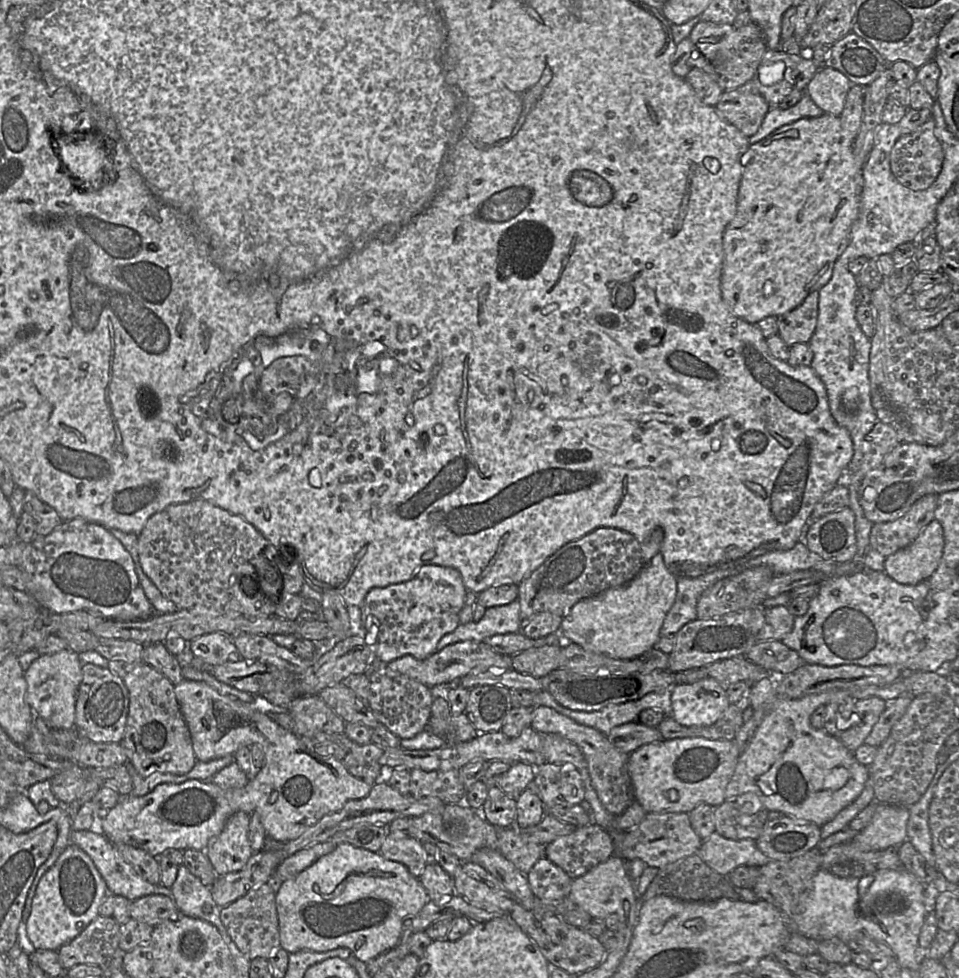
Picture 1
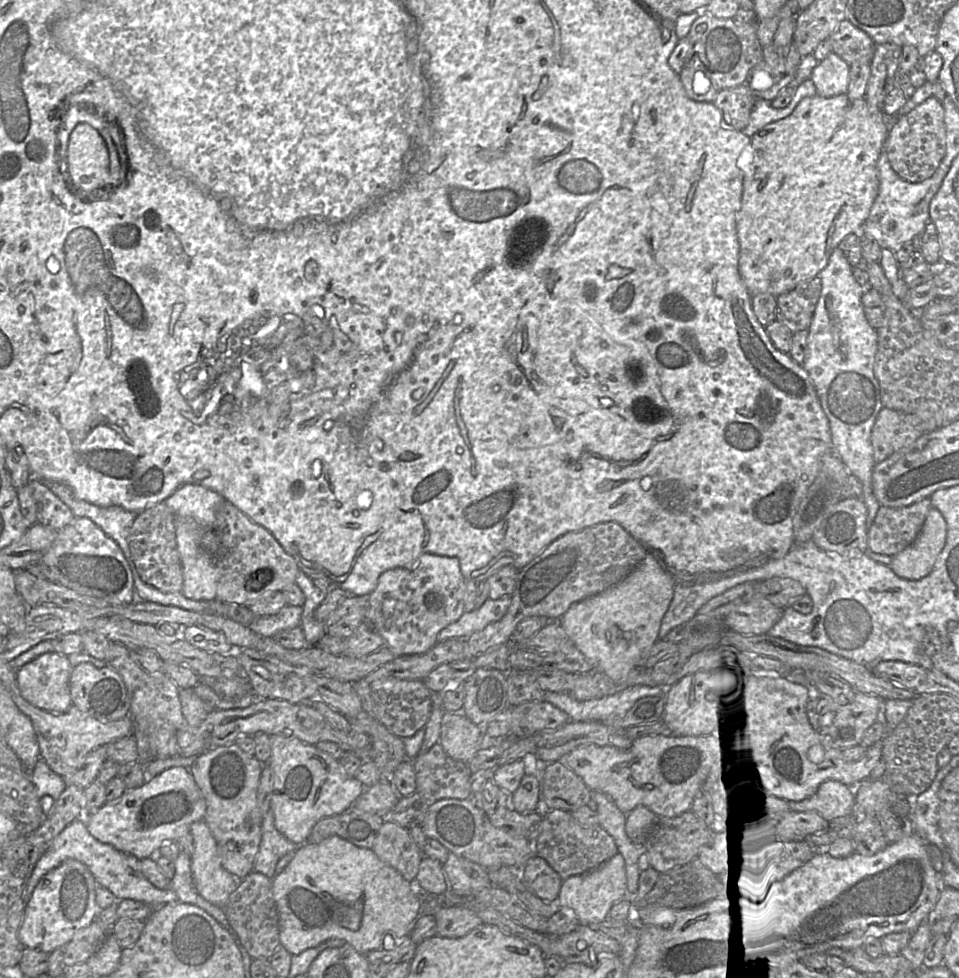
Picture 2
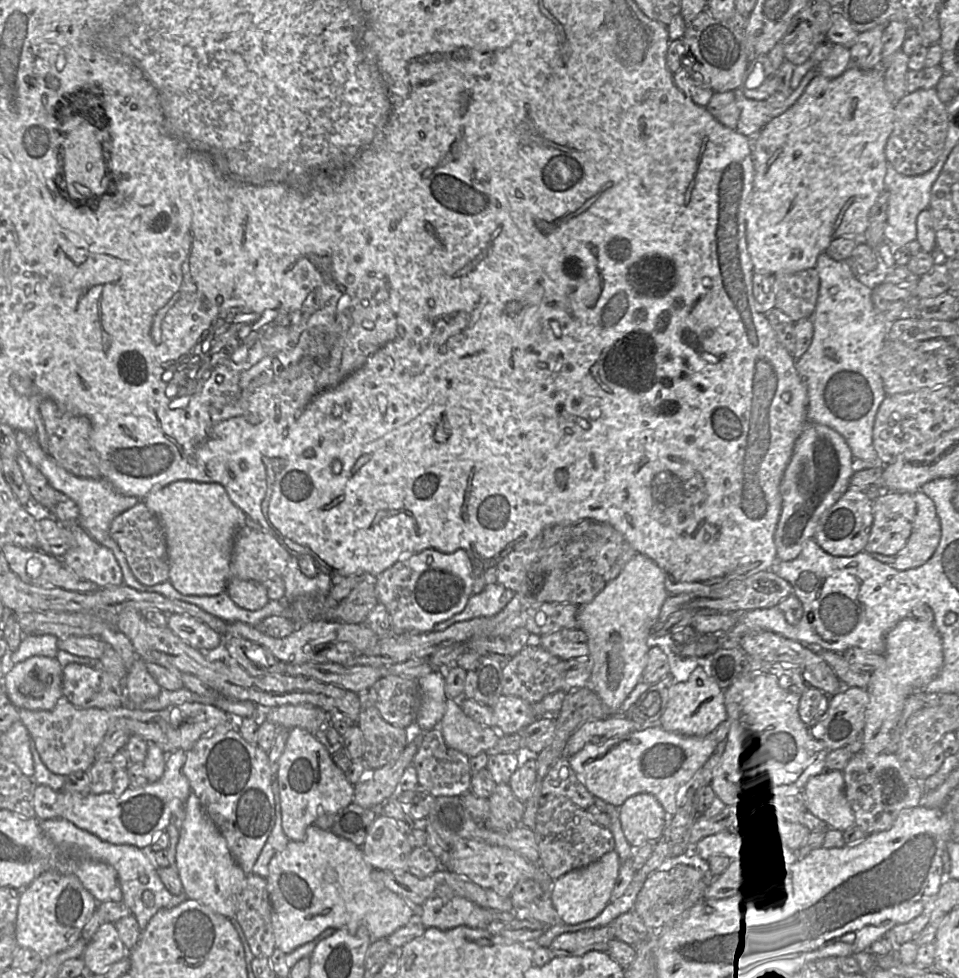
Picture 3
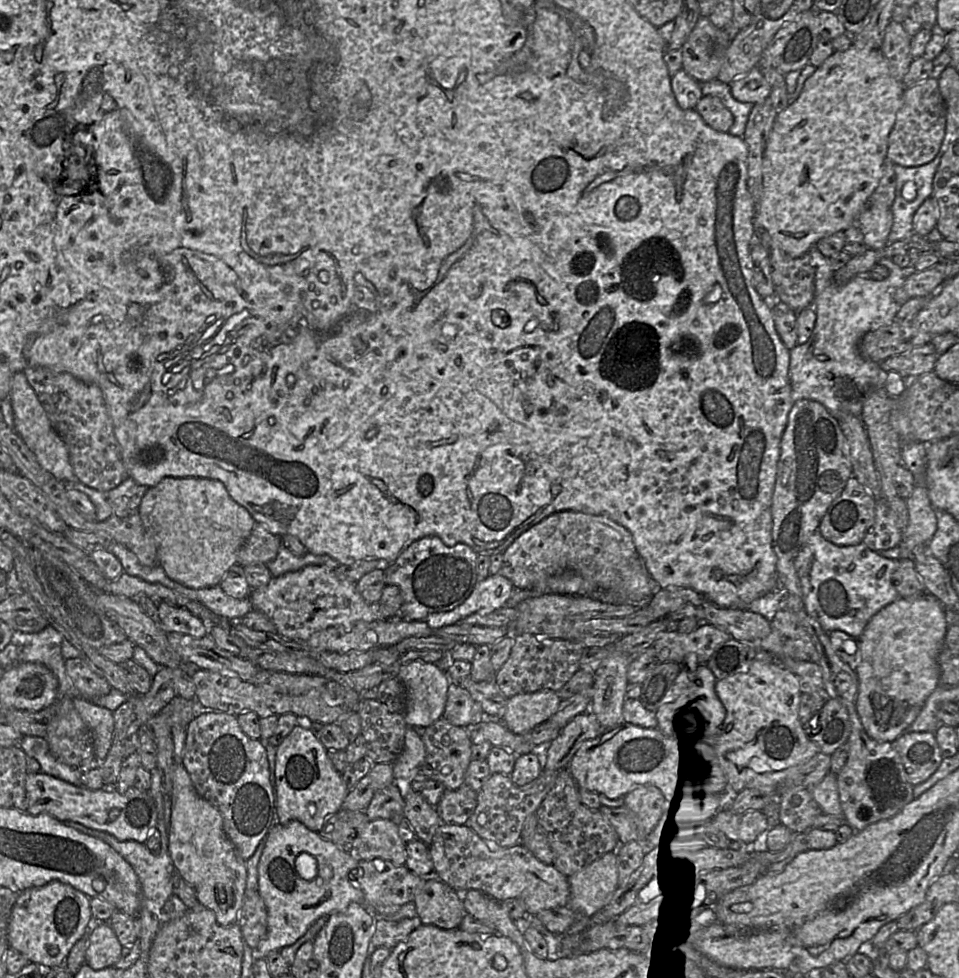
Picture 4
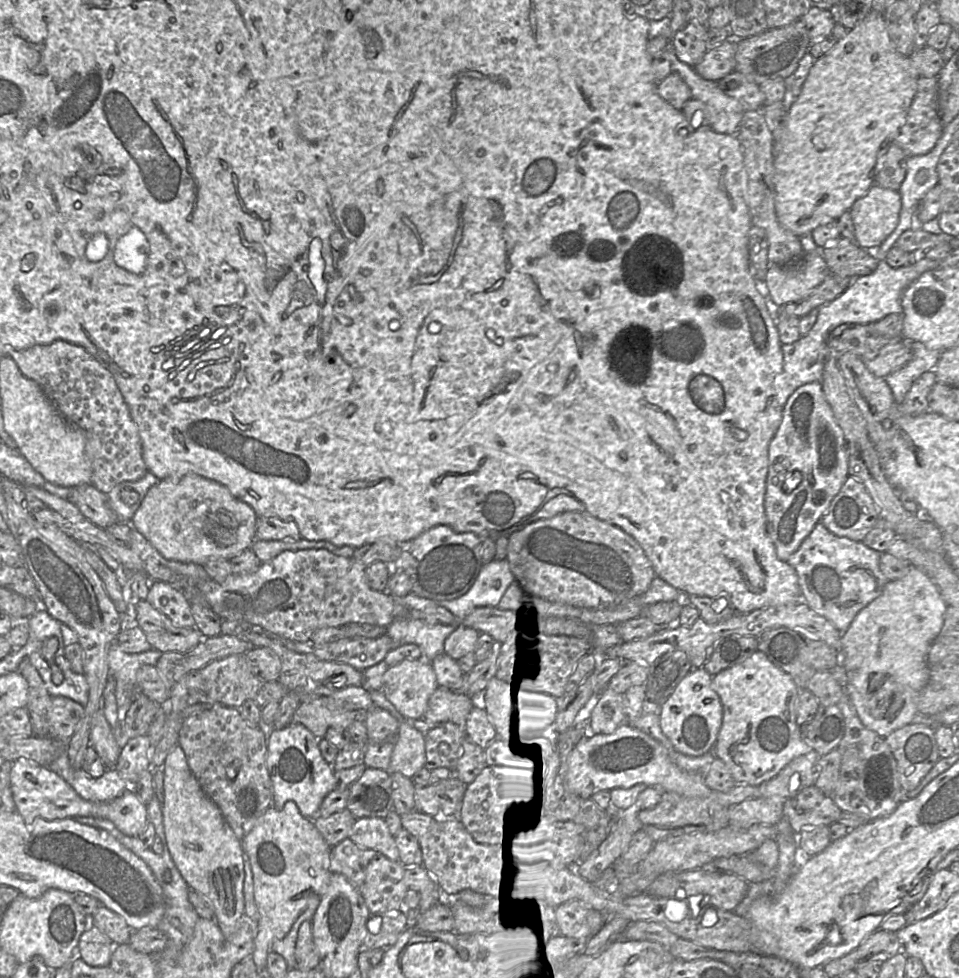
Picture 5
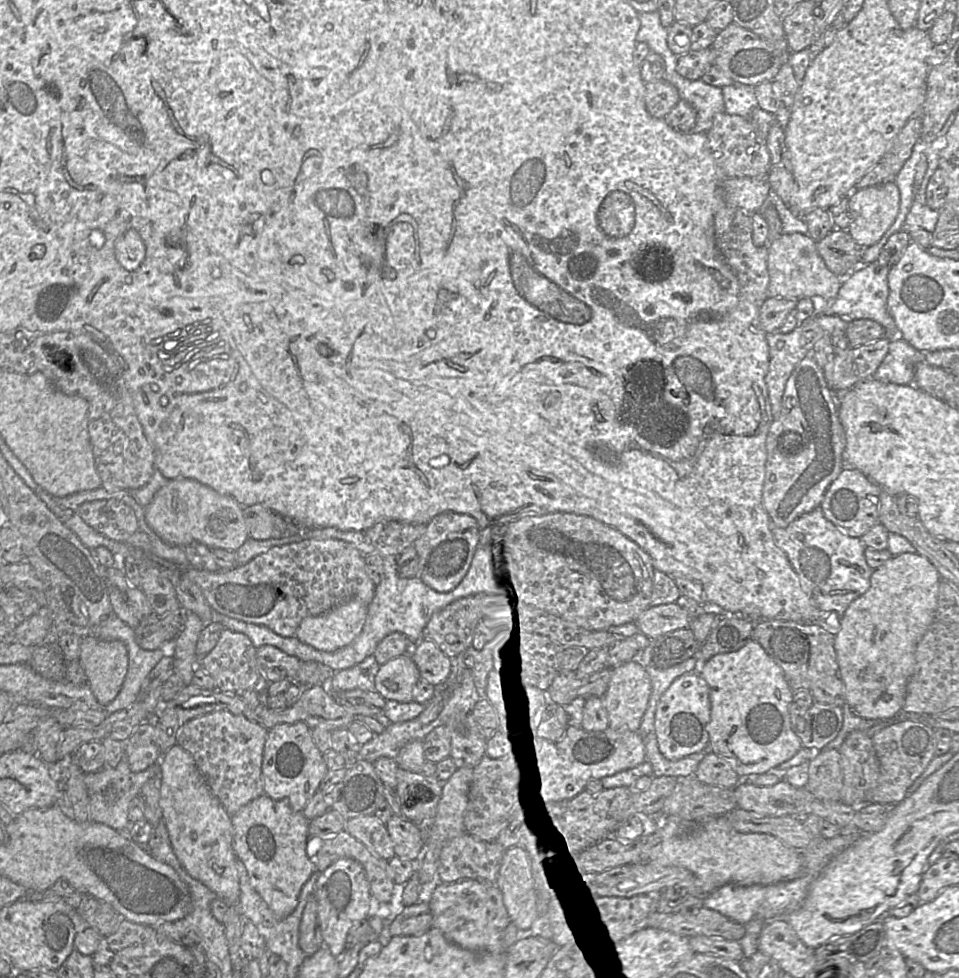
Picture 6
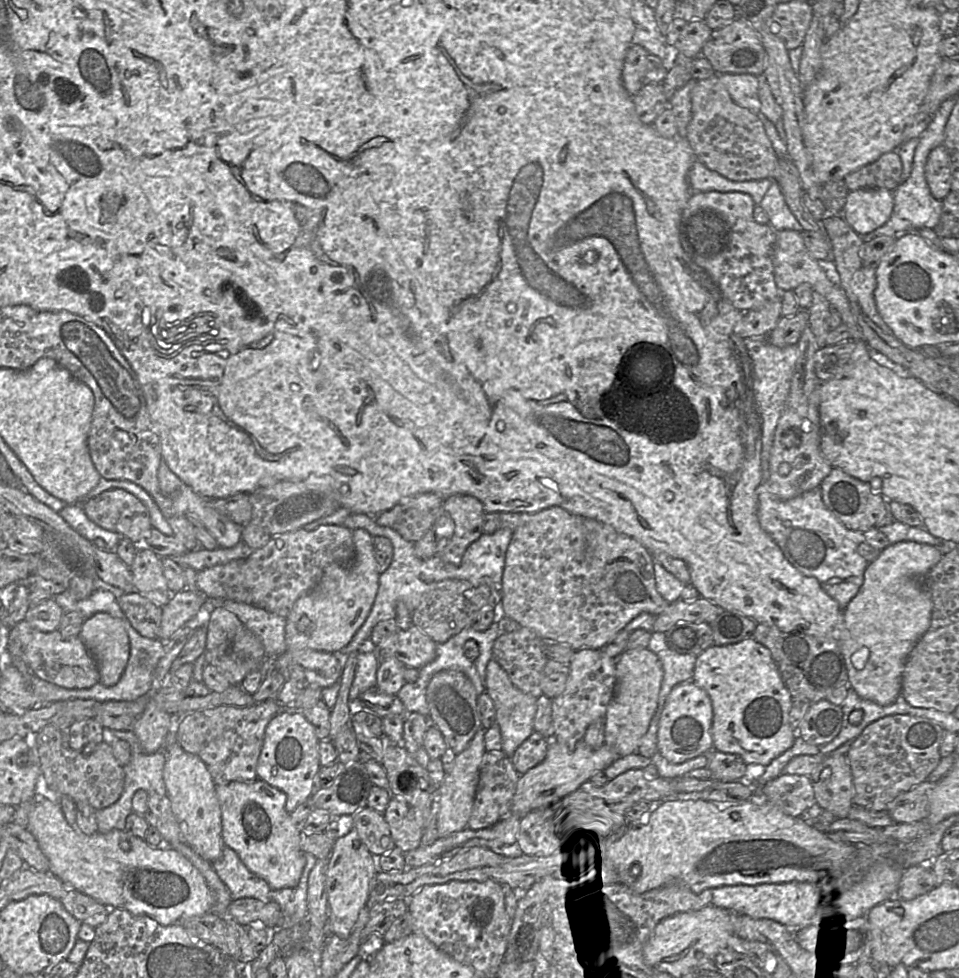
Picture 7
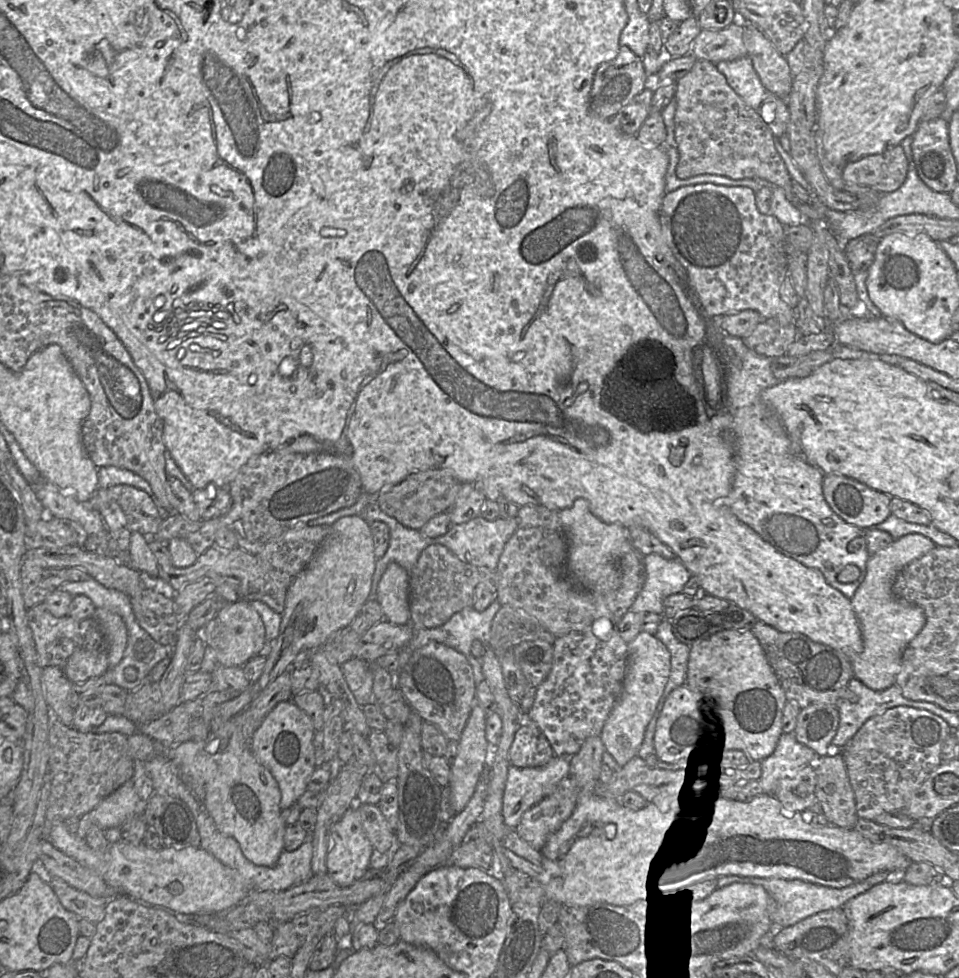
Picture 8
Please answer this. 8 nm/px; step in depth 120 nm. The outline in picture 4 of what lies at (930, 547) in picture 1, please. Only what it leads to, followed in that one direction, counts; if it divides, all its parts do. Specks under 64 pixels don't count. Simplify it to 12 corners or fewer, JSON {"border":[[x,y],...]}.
{"border":[[917,484],[905,501],[909,523],[901,558],[928,546],[938,522],[927,488]]}

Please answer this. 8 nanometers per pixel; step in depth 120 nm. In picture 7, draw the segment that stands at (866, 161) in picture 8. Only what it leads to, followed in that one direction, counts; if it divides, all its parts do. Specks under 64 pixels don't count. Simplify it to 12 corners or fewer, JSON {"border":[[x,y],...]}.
{"border":[[897,151],[844,178],[849,191],[886,189],[901,182]]}

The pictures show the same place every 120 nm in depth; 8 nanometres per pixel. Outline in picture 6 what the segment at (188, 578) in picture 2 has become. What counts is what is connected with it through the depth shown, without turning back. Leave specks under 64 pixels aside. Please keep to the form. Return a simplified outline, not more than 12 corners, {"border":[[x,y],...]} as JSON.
{"border":[[194,479],[145,507],[164,542],[236,551],[242,506]]}

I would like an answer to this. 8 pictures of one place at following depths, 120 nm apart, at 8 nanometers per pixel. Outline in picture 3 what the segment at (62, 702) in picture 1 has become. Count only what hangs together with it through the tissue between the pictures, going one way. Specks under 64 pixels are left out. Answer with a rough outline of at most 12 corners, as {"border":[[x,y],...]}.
{"border":[[57,657],[8,666],[4,690],[18,709],[52,710],[63,696]]}

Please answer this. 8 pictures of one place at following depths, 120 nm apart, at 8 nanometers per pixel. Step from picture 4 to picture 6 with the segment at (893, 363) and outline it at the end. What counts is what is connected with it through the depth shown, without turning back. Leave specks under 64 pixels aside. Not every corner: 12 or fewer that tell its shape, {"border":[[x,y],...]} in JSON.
{"border":[[890,340],[850,347],[823,368],[833,392],[873,378]]}

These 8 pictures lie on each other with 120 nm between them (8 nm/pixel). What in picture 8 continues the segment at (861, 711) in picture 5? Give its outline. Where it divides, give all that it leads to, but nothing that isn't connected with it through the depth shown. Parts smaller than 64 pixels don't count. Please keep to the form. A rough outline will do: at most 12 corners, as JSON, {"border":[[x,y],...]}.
{"border":[[911,533],[872,554],[851,599],[864,648],[849,658],[872,690],[896,683],[926,623],[896,575],[936,546]]}

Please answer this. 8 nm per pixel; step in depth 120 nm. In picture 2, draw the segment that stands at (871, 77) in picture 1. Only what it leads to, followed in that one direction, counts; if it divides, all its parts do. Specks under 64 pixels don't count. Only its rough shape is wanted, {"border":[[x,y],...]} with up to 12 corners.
{"border":[[848,19],[828,39],[849,66],[871,63],[876,44]]}

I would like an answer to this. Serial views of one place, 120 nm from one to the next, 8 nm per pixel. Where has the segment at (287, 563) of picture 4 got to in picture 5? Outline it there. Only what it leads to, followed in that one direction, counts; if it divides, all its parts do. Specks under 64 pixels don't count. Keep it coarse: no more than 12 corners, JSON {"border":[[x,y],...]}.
{"border":[[255,540],[251,550],[263,563],[284,551],[326,549],[351,558],[355,549],[328,541]]}

